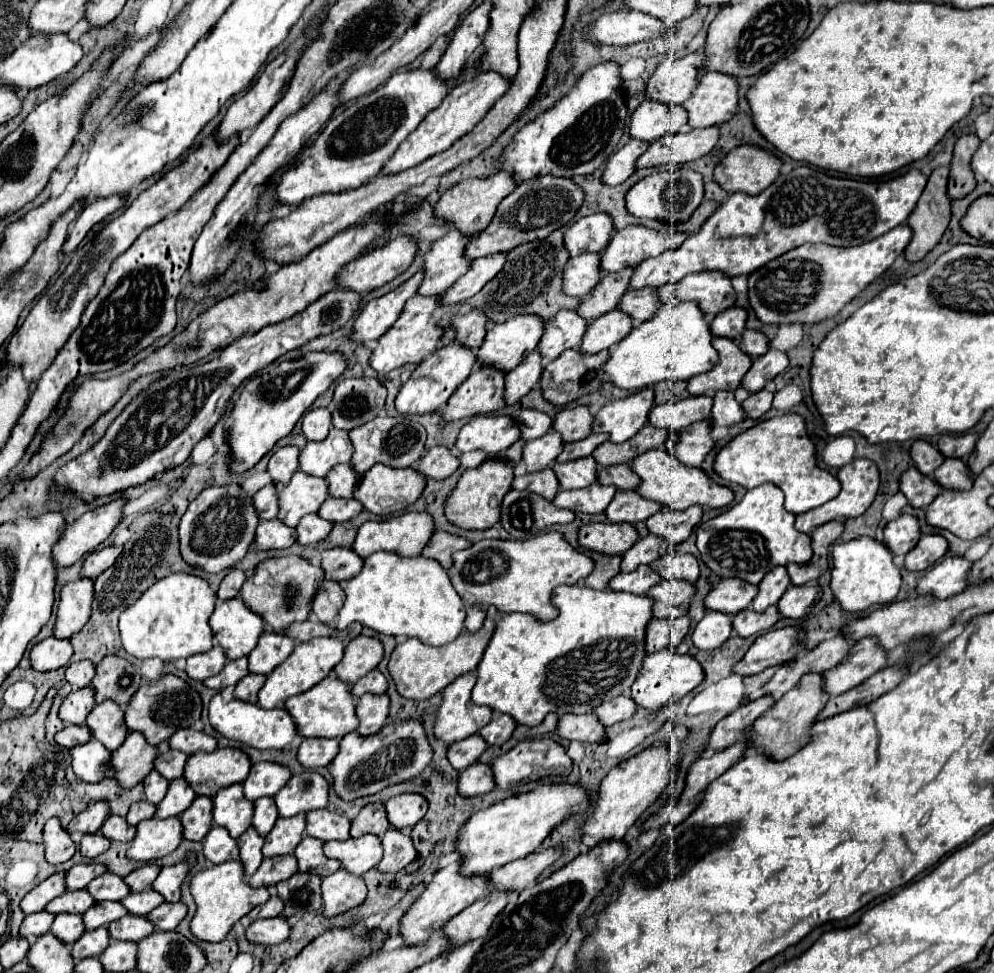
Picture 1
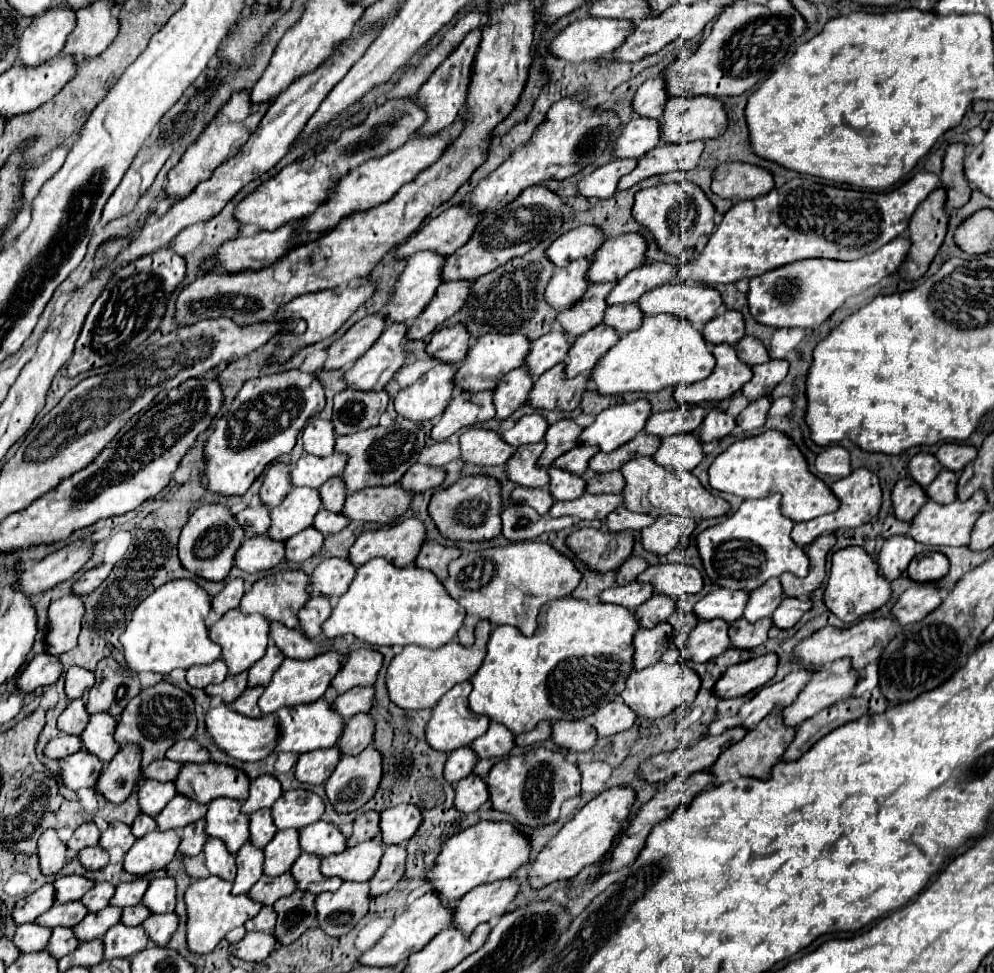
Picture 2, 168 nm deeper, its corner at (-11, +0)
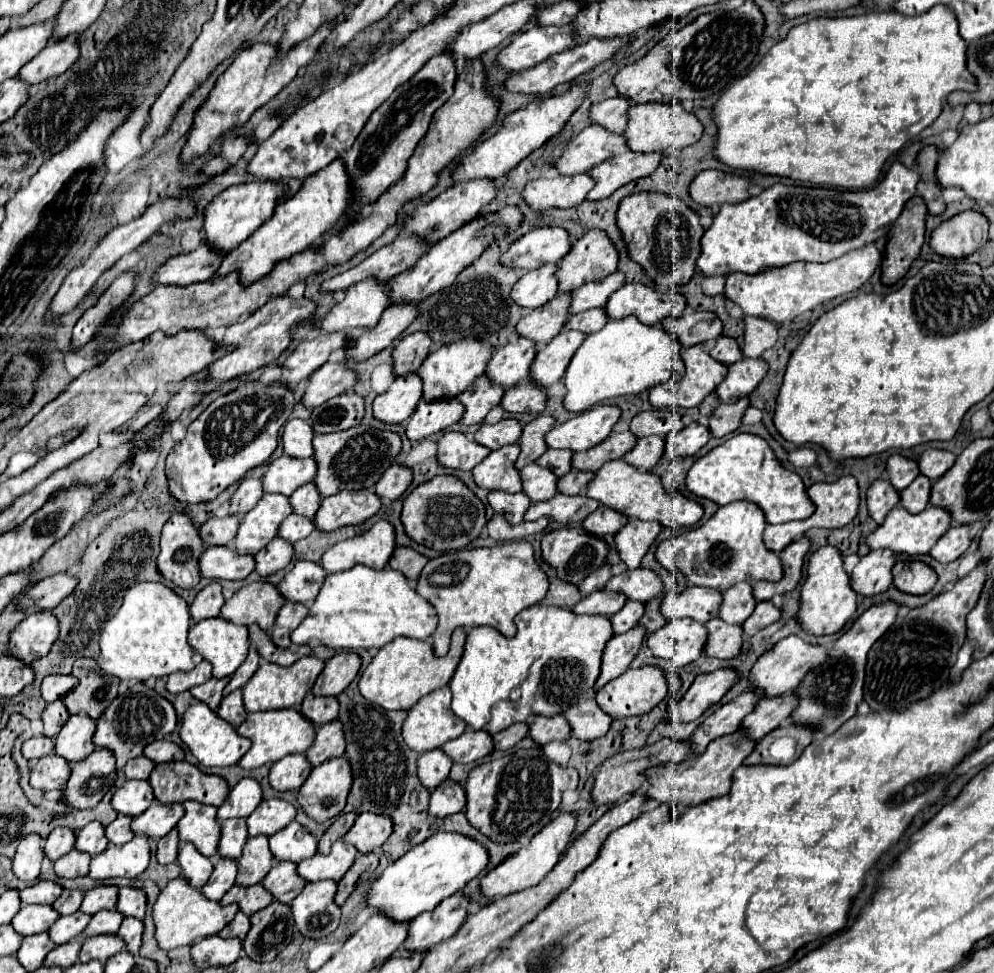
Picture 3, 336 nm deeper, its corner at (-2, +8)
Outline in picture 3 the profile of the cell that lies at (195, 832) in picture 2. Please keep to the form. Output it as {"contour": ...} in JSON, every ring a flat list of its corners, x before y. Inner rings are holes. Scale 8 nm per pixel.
{"contour":[[177,827,159,841,157,847,157,859,159,863,173,863,179,857,179,835,177,835]]}

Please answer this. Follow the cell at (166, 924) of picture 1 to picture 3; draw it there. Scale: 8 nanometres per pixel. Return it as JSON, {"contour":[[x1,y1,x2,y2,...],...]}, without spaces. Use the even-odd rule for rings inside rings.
{"contour":[[125,917,119,931,117,931,117,935,125,939,127,949,133,955,139,955,139,949,141,949,141,943,143,943,143,921,141,919]]}

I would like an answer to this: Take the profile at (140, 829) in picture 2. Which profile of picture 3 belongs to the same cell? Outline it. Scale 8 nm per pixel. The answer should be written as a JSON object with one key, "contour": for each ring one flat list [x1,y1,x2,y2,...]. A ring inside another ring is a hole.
{"contour":[[119,815,113,823,109,823,107,827,105,827,105,833,107,833,107,837,109,837,109,841,111,843,115,843,115,845,123,845,123,843,127,843,135,833,131,833,131,817,125,817,125,815]]}

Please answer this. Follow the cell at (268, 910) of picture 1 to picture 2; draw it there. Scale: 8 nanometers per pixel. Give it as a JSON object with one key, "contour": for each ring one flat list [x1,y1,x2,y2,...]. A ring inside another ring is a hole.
{"contour":[[262,907,256,917,252,917,244,927,246,931,260,931,260,933,272,933,276,925,276,913,272,907]]}

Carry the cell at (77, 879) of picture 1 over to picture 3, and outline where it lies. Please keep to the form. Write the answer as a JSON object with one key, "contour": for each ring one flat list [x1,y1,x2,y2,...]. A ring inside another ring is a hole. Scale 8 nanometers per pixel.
{"contour":[[35,881,31,887,21,891,21,899,23,899,23,903,51,905,61,895,61,891,63,891,63,887,55,881]]}

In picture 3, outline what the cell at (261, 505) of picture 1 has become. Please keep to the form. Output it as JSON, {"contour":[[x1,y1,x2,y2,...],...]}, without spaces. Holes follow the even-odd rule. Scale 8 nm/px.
{"contour":[[227,515,227,517,211,517,201,525,201,535,207,547,213,545,233,545,235,535,239,531,241,515]]}

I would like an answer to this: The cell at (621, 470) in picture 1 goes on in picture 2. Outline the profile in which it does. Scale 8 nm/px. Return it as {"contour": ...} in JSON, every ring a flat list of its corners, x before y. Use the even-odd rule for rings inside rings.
{"contour":[[620,471,590,473,586,479,586,493,620,493,624,489,624,477]]}

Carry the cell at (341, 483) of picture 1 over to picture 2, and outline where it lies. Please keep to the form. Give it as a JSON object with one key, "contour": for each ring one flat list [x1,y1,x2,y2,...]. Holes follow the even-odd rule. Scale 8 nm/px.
{"contour":[[332,477,328,479,322,487,320,487,320,499,322,499,322,507,326,511,332,511,332,513,338,513,344,505,344,499,346,499,346,487,344,487,344,481,340,477]]}

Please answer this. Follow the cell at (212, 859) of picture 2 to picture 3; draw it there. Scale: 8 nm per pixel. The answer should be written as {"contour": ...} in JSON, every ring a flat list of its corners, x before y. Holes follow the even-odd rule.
{"contour":[[181,843,179,845,179,865,183,867,183,877,187,877,193,887,203,887,213,873,213,863,207,855,203,855,195,845]]}

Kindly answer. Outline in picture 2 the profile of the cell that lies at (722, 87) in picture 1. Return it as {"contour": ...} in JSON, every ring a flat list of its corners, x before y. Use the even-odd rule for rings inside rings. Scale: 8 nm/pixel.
{"contour":[[670,97,664,105,660,121,660,139,664,143,692,143,720,137,728,127,728,119,720,99,714,97]]}

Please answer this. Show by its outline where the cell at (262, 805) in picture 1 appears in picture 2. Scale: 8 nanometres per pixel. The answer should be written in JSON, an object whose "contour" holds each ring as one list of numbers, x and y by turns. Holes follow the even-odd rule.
{"contour":[[270,809,268,811,256,811,250,815,250,843,258,849,264,849,270,839,274,837,276,833,276,827,272,823,272,817,270,817]]}

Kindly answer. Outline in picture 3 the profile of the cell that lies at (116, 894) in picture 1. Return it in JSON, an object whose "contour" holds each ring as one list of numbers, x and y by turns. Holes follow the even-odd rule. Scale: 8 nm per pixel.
{"contour":[[65,889,61,893,61,897,53,903,53,907,61,913,61,915,71,915,75,911,79,911,81,903,83,903,83,891,81,889]]}

